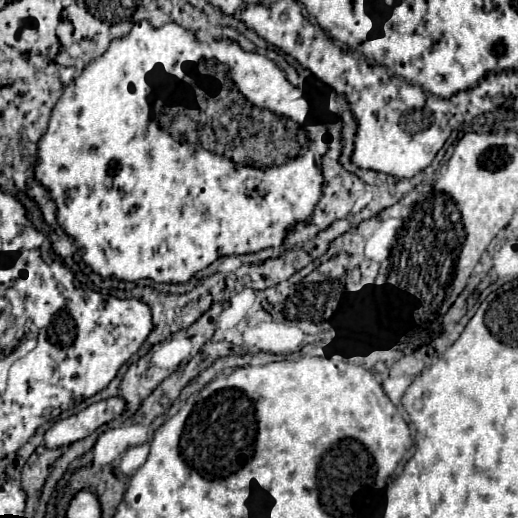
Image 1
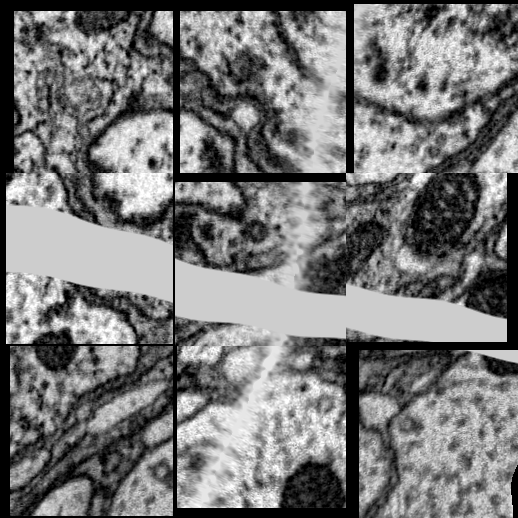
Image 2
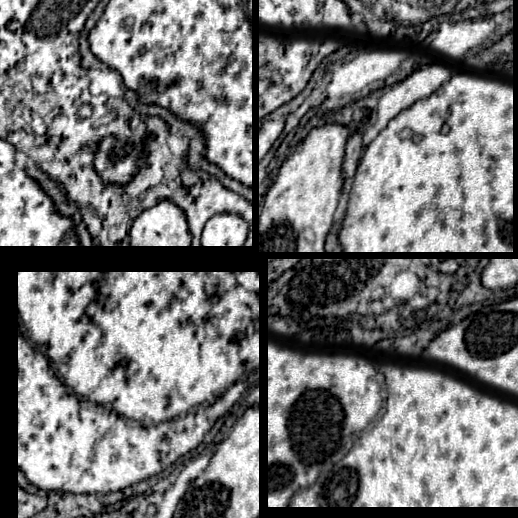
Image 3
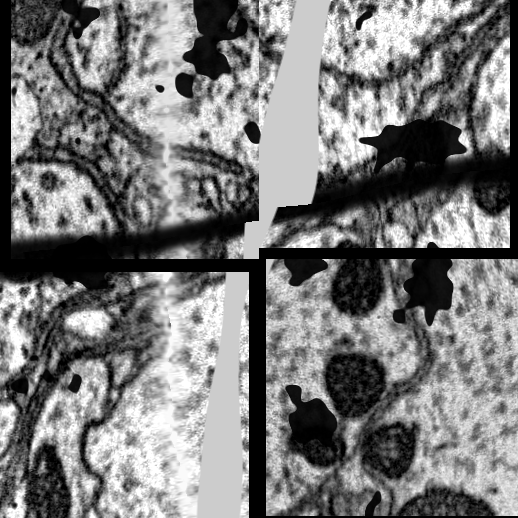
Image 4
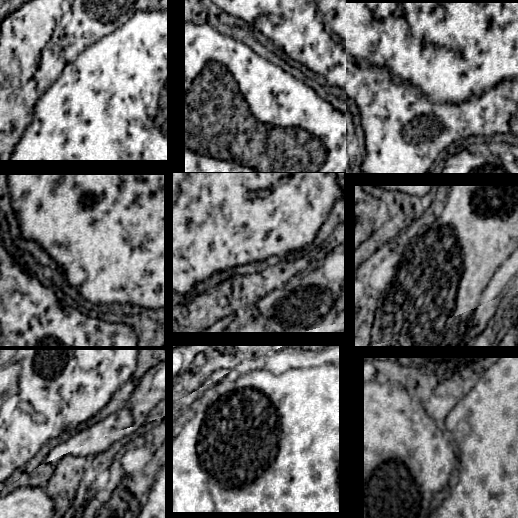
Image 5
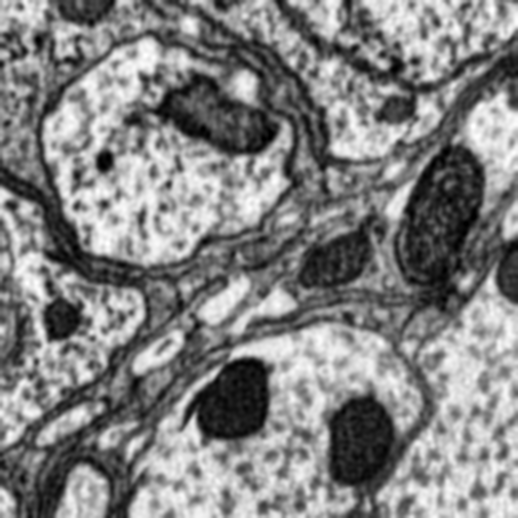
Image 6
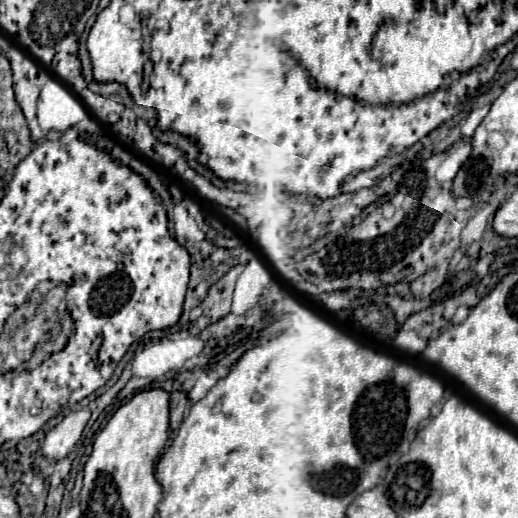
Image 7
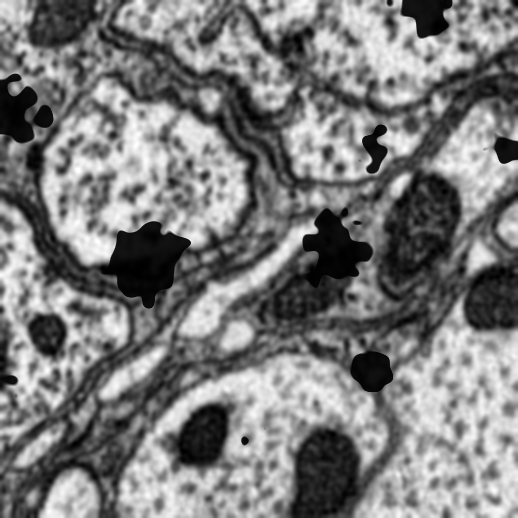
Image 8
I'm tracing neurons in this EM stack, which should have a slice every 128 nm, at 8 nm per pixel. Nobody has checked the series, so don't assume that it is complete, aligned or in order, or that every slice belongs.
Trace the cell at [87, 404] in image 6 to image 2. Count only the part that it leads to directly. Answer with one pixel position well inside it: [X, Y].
[18, 476]

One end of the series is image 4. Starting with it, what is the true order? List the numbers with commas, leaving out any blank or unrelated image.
4, 7, 3, 2, 8, 6, 1, 5

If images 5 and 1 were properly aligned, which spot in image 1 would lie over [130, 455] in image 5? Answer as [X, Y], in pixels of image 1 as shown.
[112, 448]

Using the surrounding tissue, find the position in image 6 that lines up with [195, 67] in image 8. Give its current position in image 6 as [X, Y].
[215, 45]

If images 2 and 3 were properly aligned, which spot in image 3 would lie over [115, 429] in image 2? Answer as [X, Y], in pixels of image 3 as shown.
[361, 98]

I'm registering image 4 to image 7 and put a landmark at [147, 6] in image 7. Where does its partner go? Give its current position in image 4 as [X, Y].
[128, 0]

